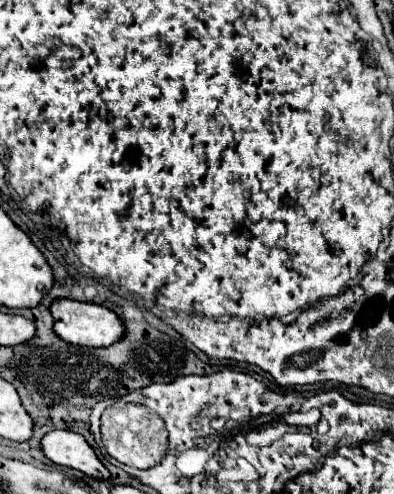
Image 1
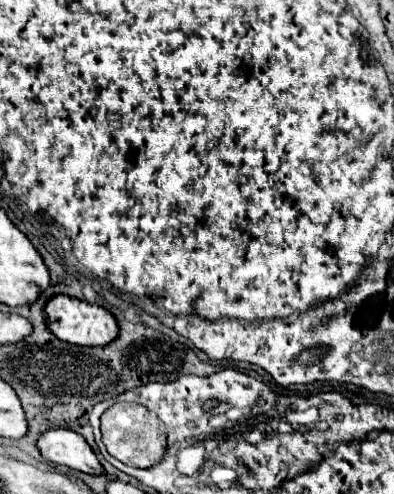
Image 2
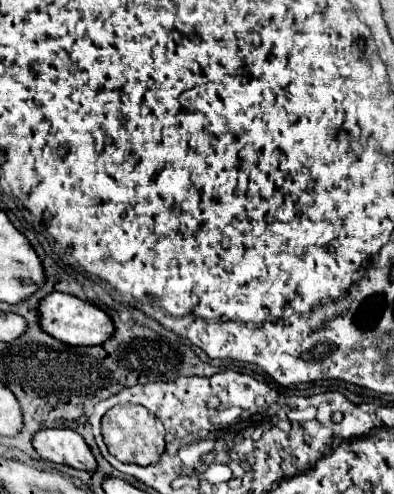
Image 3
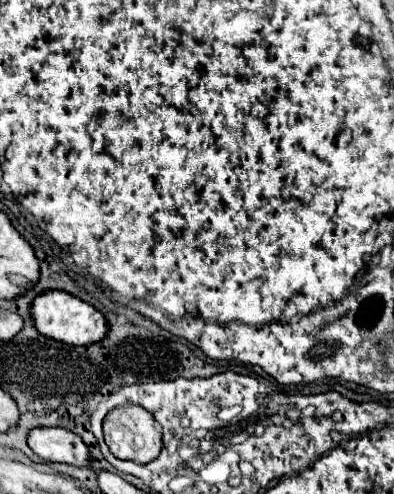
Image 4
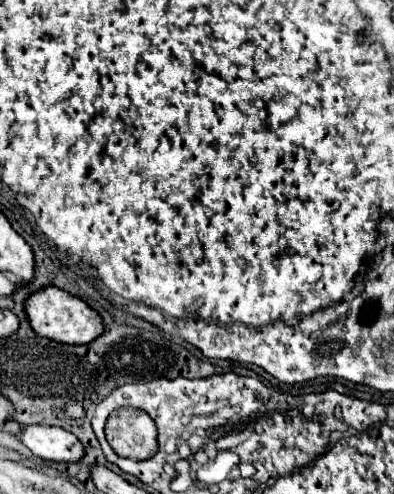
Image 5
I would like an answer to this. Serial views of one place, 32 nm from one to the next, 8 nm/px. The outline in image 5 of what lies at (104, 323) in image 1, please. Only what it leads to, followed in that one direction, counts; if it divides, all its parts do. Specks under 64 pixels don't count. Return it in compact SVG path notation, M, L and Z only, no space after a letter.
M54 286L42 288L36 294L32 294L26 300L26 314L36 334L64 344L88 344L104 332L102 316L94 308L90 308L84 300Z

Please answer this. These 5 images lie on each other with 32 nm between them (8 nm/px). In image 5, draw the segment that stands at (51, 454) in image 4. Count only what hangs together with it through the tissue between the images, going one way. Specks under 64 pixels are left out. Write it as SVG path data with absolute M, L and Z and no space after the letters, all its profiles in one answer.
M28 426L20 432L22 444L38 458L52 462L80 462L84 456L82 442L68 430L56 426Z

